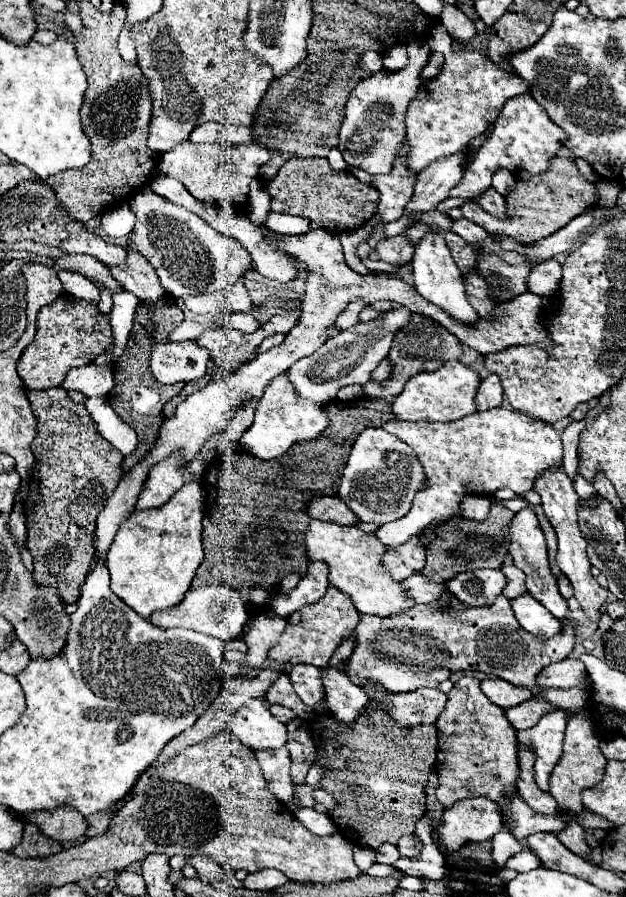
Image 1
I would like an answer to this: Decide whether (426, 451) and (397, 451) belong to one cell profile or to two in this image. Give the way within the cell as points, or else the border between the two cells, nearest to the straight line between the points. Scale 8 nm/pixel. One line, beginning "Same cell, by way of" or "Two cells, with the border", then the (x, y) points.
Two cells, with the border (417, 491), (422, 488), (423, 481), (425, 480), (423, 466), (419, 463), (417, 454), (407, 443), (401, 441), (396, 435), (385, 431), (383, 427)

